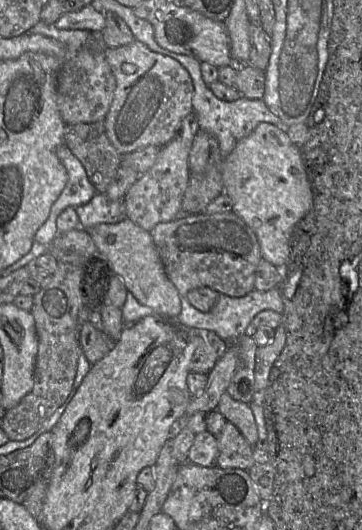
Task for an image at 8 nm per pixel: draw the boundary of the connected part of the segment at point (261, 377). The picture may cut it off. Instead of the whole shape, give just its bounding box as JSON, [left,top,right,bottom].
[253,325,286,405]

